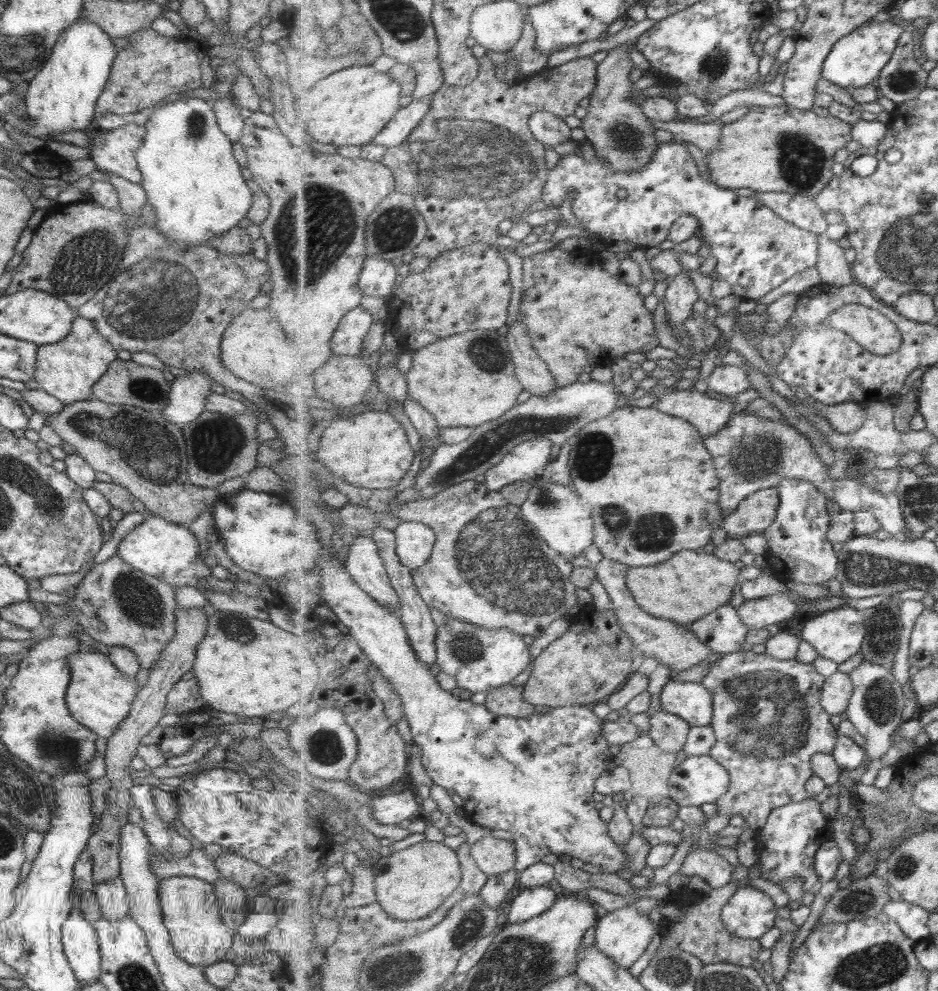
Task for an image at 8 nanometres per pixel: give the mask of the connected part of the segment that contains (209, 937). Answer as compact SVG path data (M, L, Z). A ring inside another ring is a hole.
M173 876L158 881L157 896L162 924L169 934L177 958L199 968L225 961L225 954L232 945L235 932L221 923L220 905L211 884L188 876Z

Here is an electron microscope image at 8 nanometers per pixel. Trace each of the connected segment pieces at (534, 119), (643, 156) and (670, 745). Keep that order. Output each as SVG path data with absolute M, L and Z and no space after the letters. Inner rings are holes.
M540 110L531 115L530 129L538 144L553 147L571 140L571 126L567 126L559 115L547 110Z
M638 38L614 48L598 64L597 90L590 97L587 114L582 119L581 128L585 138L591 142L595 153L602 156L615 172L641 170L645 164L653 160L660 145L660 141L655 138L654 124L641 106L631 100L631 91L634 87L629 78L633 70L629 47L636 49L637 41Z
M666 711L654 713L650 719L649 736L665 752L676 754L684 750L692 725L685 719Z

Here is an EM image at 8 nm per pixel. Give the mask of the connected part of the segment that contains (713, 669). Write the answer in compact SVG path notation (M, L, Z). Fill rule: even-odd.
M750 650L725 654L709 667L704 678L701 682L711 688L715 696L721 696L721 706L715 708L713 720L717 742L710 755L725 765L731 777L730 790L716 802L716 814L741 816L752 830L762 829L776 808L812 798L822 799L812 795L806 784L814 774L813 756L819 753L831 755L840 735L839 726L835 729L831 724L831 714L823 709L821 702L826 677L813 665L796 658L779 660L766 652L758 654Z

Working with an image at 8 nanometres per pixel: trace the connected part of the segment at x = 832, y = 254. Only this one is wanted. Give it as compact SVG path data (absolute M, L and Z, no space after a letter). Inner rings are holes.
M823 234L819 245L817 270L824 283L833 286L849 286L855 282L852 265L845 258L845 249L837 241Z

